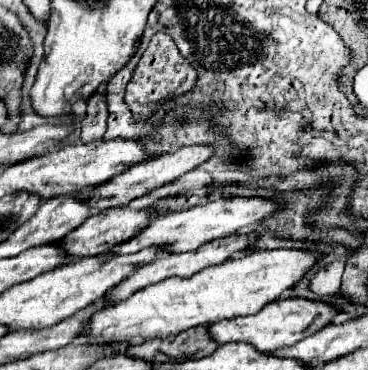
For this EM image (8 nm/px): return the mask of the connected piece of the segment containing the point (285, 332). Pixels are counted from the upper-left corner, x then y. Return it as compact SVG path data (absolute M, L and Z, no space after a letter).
M286 298L278 302L266 304L260 312L254 316L240 316L234 320L222 320L208 326L210 338L216 344L228 344L228 342L246 342L252 344L258 352L272 352L274 348L284 348L290 344L296 344L298 340L304 340L306 336L322 330L330 318L334 318L338 312L330 304L324 302L310 302L302 298Z

